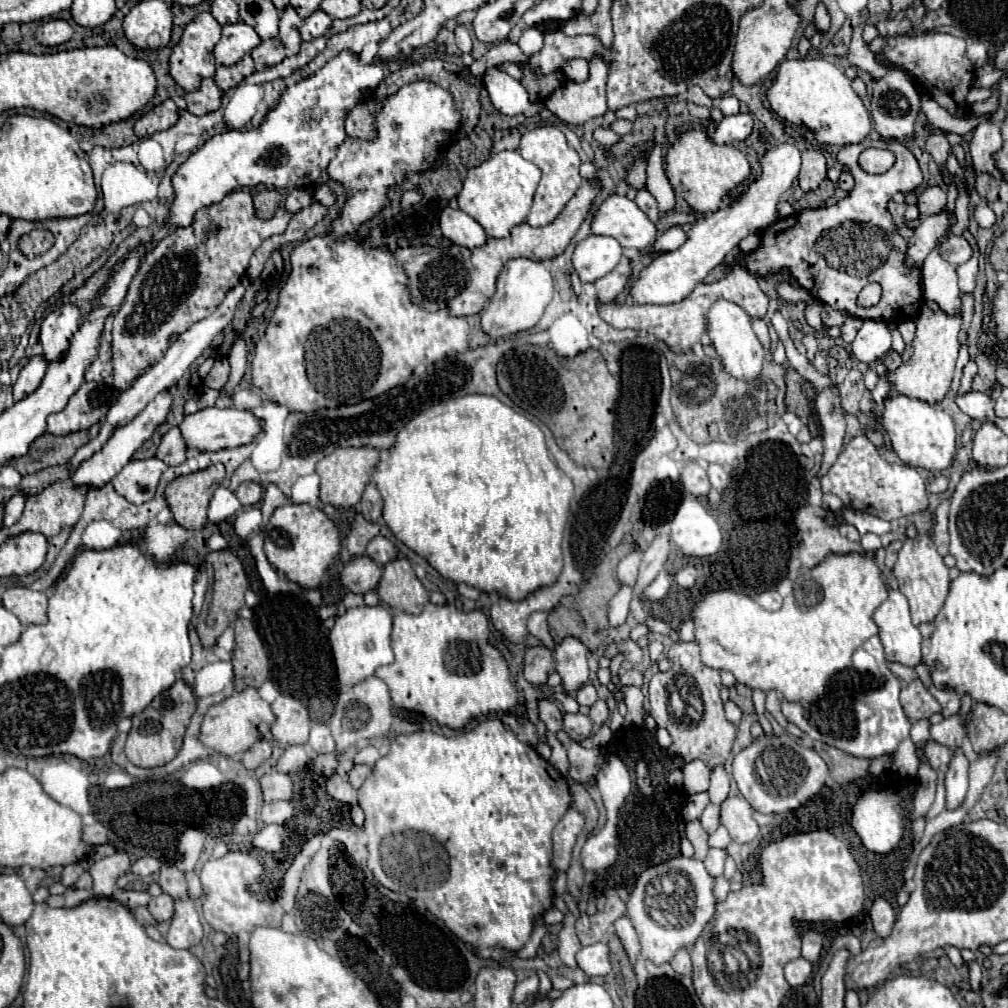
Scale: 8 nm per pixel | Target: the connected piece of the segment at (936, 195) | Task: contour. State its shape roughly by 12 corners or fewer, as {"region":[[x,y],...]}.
{"region":[[941,186],[925,188],[917,198],[923,216],[939,214],[947,204]]}

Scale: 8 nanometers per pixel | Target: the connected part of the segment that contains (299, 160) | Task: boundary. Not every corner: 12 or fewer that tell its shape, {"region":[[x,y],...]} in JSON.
{"region":[[343,50],[257,130],[207,140],[173,176],[167,222],[237,186],[311,188],[345,116],[383,80]]}

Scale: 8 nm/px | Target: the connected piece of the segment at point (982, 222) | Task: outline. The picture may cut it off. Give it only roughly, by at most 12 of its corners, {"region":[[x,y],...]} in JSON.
{"region":[[977,204],[973,216],[981,228],[995,224],[995,212]]}

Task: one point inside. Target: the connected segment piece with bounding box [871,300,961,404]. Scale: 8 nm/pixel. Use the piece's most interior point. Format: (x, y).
(928, 364)

